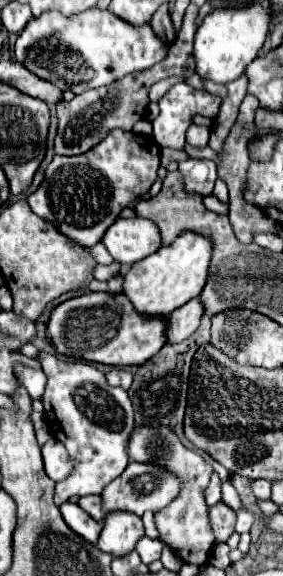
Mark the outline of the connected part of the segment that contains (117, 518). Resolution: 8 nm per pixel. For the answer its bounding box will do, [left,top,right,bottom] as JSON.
[98,512,144,558]

